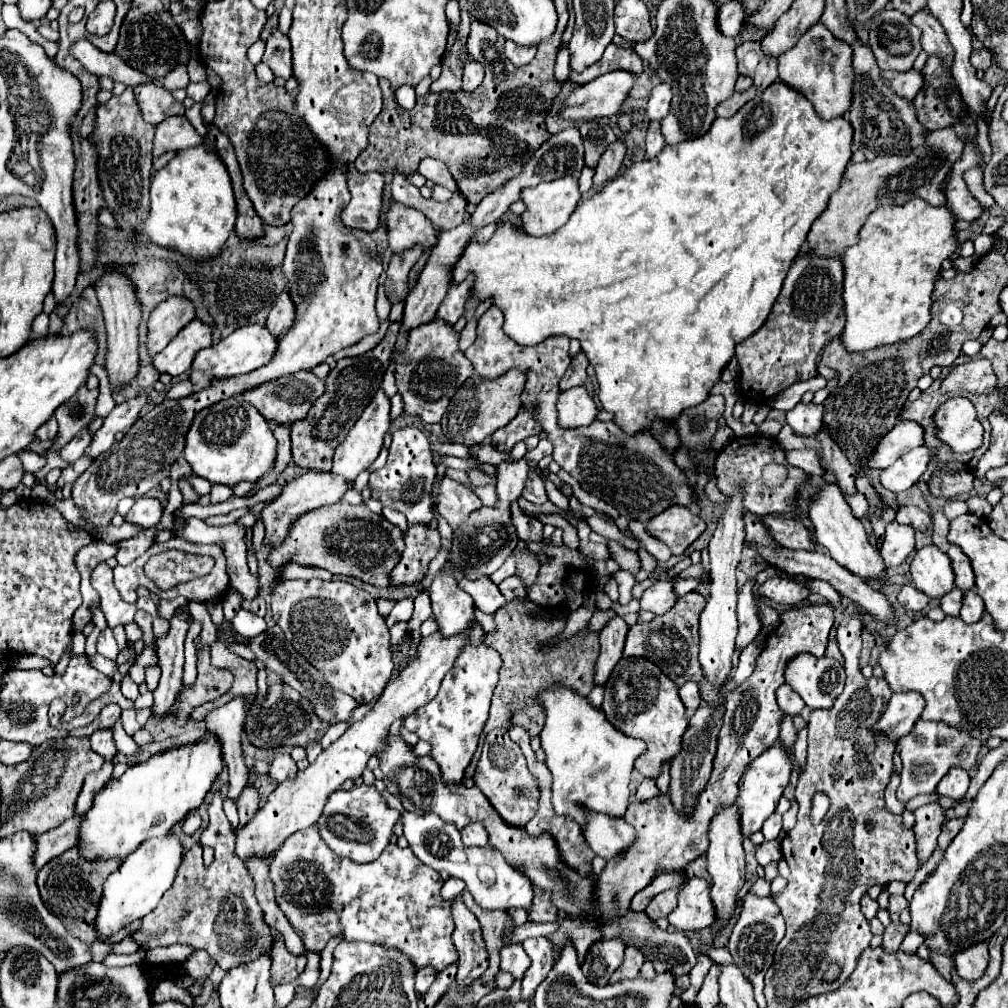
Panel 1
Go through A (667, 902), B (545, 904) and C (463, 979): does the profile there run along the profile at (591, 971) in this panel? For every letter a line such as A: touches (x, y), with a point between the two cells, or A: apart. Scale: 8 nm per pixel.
A: apart
B: apart
C: apart

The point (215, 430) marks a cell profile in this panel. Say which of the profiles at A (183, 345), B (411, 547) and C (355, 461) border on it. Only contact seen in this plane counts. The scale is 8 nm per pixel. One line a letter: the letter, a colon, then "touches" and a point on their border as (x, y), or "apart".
A: apart
B: apart
C: apart

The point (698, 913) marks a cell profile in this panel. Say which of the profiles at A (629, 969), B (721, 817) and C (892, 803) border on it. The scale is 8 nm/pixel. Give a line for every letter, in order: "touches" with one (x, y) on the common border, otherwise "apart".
A: apart
B: touches (712, 900)
C: apart

